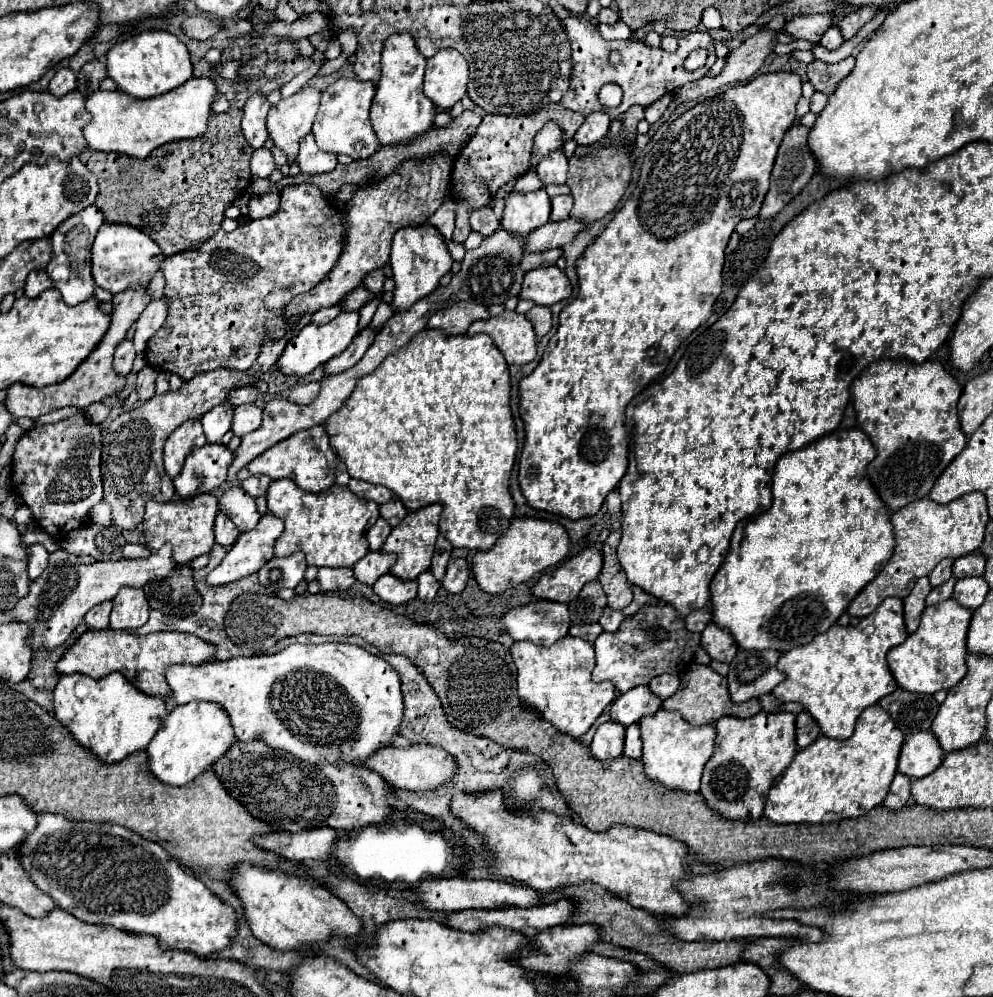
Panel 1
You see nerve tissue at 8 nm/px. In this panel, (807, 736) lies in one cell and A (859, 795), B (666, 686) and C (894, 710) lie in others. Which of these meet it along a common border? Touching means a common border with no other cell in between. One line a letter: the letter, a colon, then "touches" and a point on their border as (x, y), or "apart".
A: touches (810, 744)
B: apart
C: apart

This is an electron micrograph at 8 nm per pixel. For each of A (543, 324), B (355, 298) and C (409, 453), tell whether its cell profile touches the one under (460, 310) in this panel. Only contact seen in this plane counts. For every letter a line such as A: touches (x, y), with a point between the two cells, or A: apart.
A: apart
B: apart
C: touches (445, 333)

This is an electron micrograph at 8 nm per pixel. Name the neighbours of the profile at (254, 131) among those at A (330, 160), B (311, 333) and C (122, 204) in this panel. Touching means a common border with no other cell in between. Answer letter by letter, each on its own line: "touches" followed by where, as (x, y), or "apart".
A: apart
B: apart
C: touches (242, 132)

